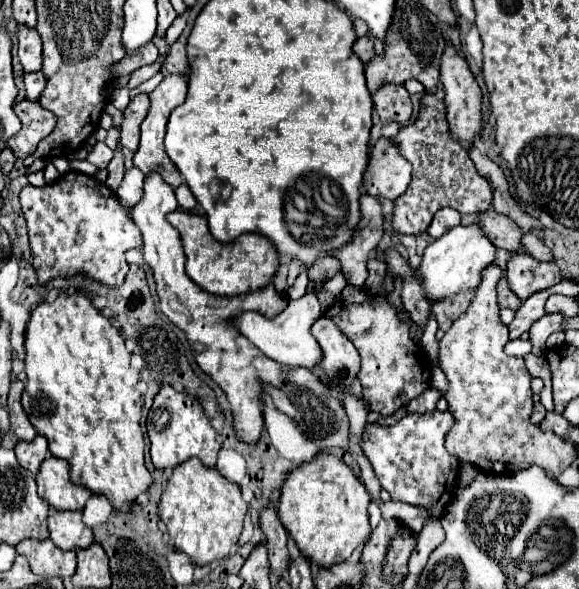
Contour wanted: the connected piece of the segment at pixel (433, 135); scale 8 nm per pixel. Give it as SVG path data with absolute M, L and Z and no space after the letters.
M438 86L438 90L434 94L426 92L422 102L420 102L420 110L416 120L410 120L408 126L404 126L398 136L394 138L396 144L400 146L400 152L412 162L412 182L406 190L404 196L396 198L396 206L394 206L394 230L400 234L420 234L426 232L426 228L432 222L432 216L444 208L450 206L454 210L458 210L460 214L478 214L478 212L486 212L490 202L492 202L492 190L490 184L476 172L474 162L468 158L468 150L462 148L462 144L450 134L450 126L446 120L446 106L444 106L444 90L442 86Z

